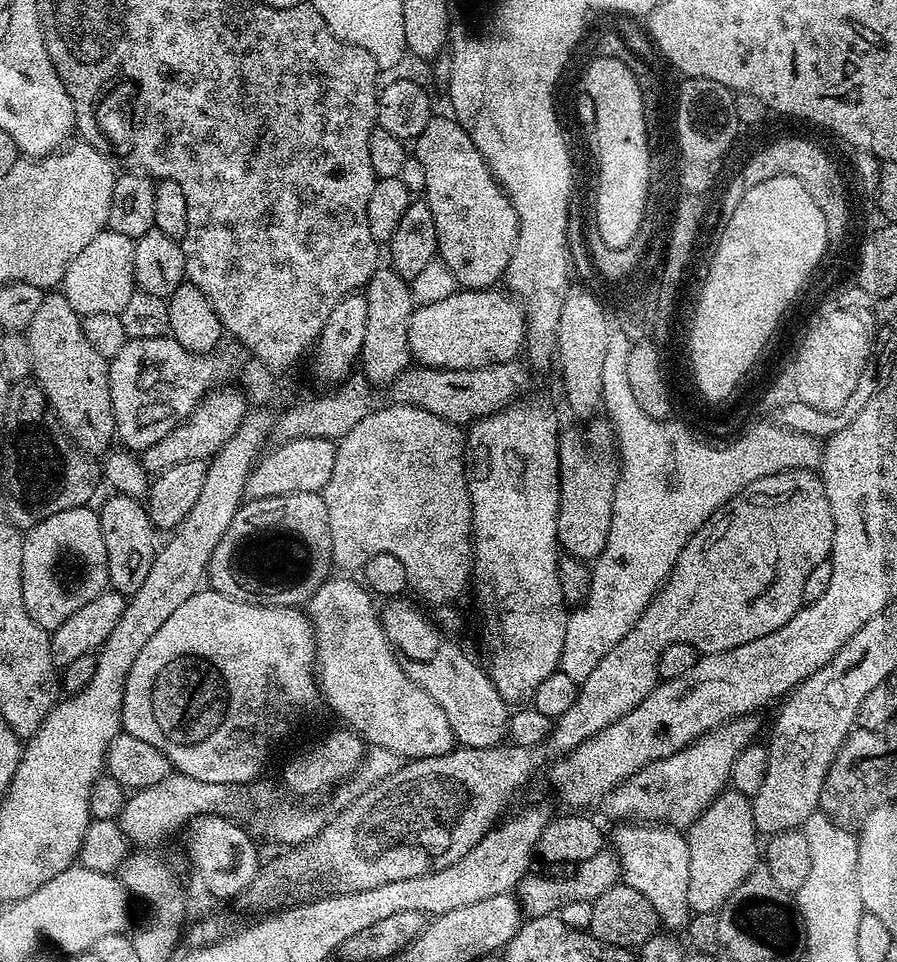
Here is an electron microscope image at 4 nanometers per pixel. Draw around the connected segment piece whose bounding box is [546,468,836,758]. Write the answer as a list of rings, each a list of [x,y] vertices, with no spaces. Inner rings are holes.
[[[795,468],[792,472],[774,473],[774,475],[770,477],[758,478],[752,484],[747,484],[739,494],[731,496],[731,498],[688,539],[686,546],[682,550],[682,554],[678,554],[678,562],[672,568],[668,579],[660,585],[660,591],[652,597],[652,600],[646,606],[646,610],[638,618],[638,622],[634,622],[634,626],[626,634],[626,638],[622,638],[622,642],[618,642],[618,646],[614,646],[614,650],[610,650],[606,653],[598,662],[598,666],[594,666],[594,670],[590,670],[590,674],[579,685],[574,706],[570,706],[570,710],[566,710],[566,714],[555,717],[554,727],[552,731],[548,733],[548,739],[546,741],[546,749],[548,748],[548,752],[552,755],[552,758],[567,757],[568,753],[572,752],[582,742],[586,742],[592,736],[597,736],[606,726],[618,722],[623,716],[630,714],[630,710],[637,708],[638,705],[649,696],[652,689],[655,688],[658,683],[656,667],[658,666],[658,658],[662,654],[662,650],[666,650],[666,646],[677,644],[678,642],[686,642],[690,646],[694,646],[697,653],[700,654],[725,652],[734,646],[743,646],[746,642],[754,642],[754,638],[766,638],[766,634],[774,634],[774,630],[786,626],[786,622],[790,622],[790,618],[794,618],[796,611],[805,603],[803,587],[806,584],[806,578],[813,573],[814,569],[819,566],[822,561],[831,557],[835,525],[834,518],[830,514],[830,502],[826,498],[824,481],[820,479],[815,471],[807,468]]]

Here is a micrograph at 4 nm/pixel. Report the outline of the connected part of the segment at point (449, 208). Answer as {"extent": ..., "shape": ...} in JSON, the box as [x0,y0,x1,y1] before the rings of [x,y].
{"extent":[414,114,520,290],"shape":[[[440,114],[433,115],[432,120],[426,126],[426,130],[422,130],[422,134],[416,137],[414,141],[414,155],[418,158],[418,162],[422,162],[426,173],[426,190],[422,194],[423,199],[428,201],[430,210],[434,214],[434,226],[438,230],[438,256],[454,274],[457,285],[464,290],[488,290],[493,287],[495,280],[499,281],[503,277],[504,272],[508,268],[508,263],[512,257],[512,252],[516,249],[516,239],[520,233],[520,220],[516,216],[516,210],[512,205],[512,201],[508,199],[507,192],[501,188],[499,182],[496,181],[490,169],[488,162],[484,159],[483,154],[478,150],[478,146],[474,146],[474,142],[470,138],[470,134],[465,128],[456,121],[451,115]]]}

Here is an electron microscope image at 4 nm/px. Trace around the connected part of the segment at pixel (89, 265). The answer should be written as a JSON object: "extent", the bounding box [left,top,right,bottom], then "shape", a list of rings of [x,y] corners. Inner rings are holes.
{"extent":[62,230,138,317],"shape":[[[105,230],[99,232],[74,262],[70,262],[62,281],[62,294],[80,317],[120,313],[122,306],[130,302],[130,294],[138,291],[134,274],[135,249],[135,243],[126,238],[126,234]]]}

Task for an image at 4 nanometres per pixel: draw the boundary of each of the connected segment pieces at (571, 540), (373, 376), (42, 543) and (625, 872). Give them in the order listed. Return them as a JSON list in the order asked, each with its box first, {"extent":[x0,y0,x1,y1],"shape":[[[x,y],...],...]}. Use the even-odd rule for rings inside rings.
[{"extent":[556,418,620,562],"shape":[[[592,418],[588,428],[568,428],[559,433],[560,513],[556,527],[559,547],[585,562],[595,561],[610,534],[616,477],[620,475],[616,429],[607,419]]]},{"extent":[358,266,416,386],"shape":[[[381,266],[365,285],[363,295],[366,298],[366,325],[358,361],[362,366],[360,372],[370,384],[386,386],[396,380],[410,364],[409,320],[416,308],[412,288],[409,281],[402,279],[390,266]]]},{"extent":[22,506,109,630],"shape":[[[92,506],[62,510],[62,514],[50,514],[42,522],[27,529],[22,546],[22,598],[30,618],[45,630],[62,626],[74,610],[82,610],[100,592],[109,587],[107,574],[107,550],[103,541],[100,513]]]},{"extent":[610,822,690,929],"shape":[[[624,822],[617,828],[620,829],[613,836],[611,833],[610,844],[618,853],[623,883],[645,896],[665,929],[683,929],[690,919],[690,850],[687,839],[677,829],[643,822]]]}]

